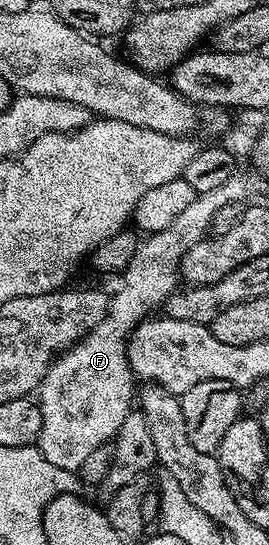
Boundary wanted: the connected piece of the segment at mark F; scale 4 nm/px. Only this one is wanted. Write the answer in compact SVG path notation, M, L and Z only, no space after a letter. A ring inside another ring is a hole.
M237 172L229 176L221 188L196 194L193 204L177 216L174 226L146 235L140 241L133 260L129 260L129 268L122 275L119 291L110 295L107 315L51 363L39 385L37 401L41 412L41 436L37 445L49 464L77 472L94 451L114 439L121 424L125 424L125 416L133 412L133 395L136 393L136 383L127 362L128 339L139 323L152 313L151 306L162 307L175 293L185 252L208 237L214 214L225 205L246 203L246 198L247 182L242 173Z

